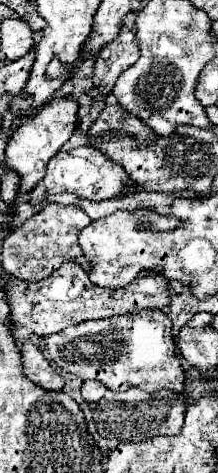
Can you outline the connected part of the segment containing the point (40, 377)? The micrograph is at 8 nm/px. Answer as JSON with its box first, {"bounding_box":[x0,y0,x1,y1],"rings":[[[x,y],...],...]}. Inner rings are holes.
{"bounding_box":[21,341,63,391],"rings":[[[25,341],[21,347],[21,359],[23,359],[25,377],[29,377],[33,383],[37,383],[43,389],[63,391],[63,377],[43,357],[41,347],[37,347],[31,341]]]}

